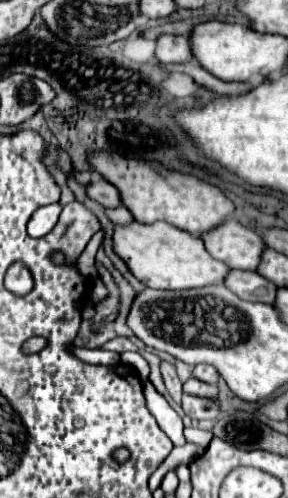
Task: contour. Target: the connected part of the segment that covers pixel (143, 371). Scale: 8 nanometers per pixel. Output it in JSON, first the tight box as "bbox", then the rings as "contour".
{"bbox":[120,352,150,382],"contour":[[[124,352],[124,354],[120,354],[120,358],[122,358],[122,362],[124,362],[124,364],[132,366],[132,368],[138,372],[138,378],[140,378],[142,382],[144,382],[144,380],[148,380],[150,366],[148,366],[148,362],[146,362],[138,352]]]}

